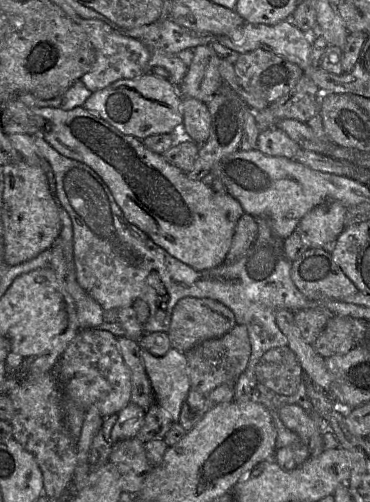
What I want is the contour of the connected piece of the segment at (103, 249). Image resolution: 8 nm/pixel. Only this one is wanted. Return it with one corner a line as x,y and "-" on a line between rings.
30,134
34,144
48,162
55,180
54,198
59,207
65,210
72,221
74,252
73,260
76,278
79,285
106,309
131,307
136,299
141,299
149,307
149,319
142,325
143,333
164,332
167,334
171,322
172,311
177,302
185,297
208,298
228,307
234,314
236,323
247,328
251,345
251,363
247,374
256,401
264,405
273,417
272,405
260,395
255,386
255,366
261,356
272,348
287,346
287,337
276,324
275,314
279,309
292,312
311,308
315,302
308,300
295,286
291,278
292,262
284,253
284,240
276,235
267,217
254,217
258,225
258,234
247,252
232,264
221,264
207,270
195,270
172,257
164,249
157,246
143,231
129,223
116,203
110,189
103,179
88,165
60,154
41,134

